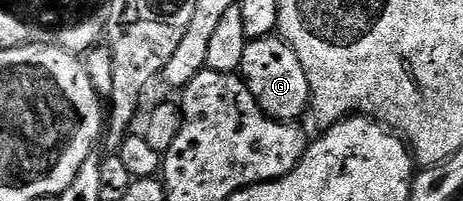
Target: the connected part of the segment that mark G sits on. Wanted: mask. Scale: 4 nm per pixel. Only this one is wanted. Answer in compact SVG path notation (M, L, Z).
M269 36L251 39L246 52L242 52L242 64L238 73L250 88L254 100L277 122L295 123L304 113L309 113L311 92L302 60L294 56L283 38Z

